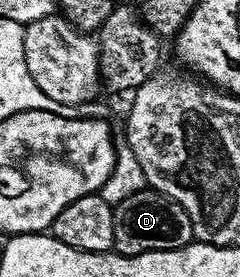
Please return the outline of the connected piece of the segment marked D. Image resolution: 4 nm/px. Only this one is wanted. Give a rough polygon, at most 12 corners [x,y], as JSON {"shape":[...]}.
{"shape":[[145,187],[112,206],[124,257],[193,244],[190,215]]}

